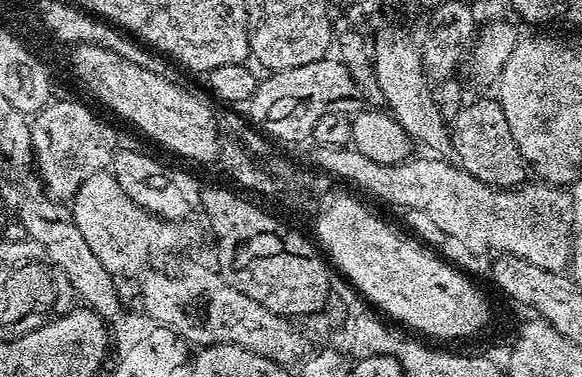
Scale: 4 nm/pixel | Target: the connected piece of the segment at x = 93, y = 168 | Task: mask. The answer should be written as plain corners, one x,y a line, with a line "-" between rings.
53,100
35,114
30,128
35,168
43,187
54,199
71,200
80,185
100,170
107,170
119,150
117,131
88,106
78,102

